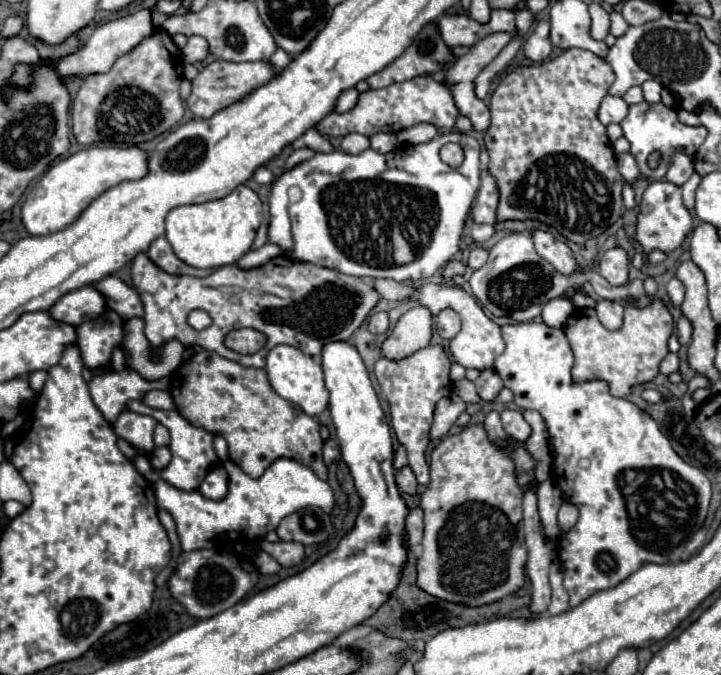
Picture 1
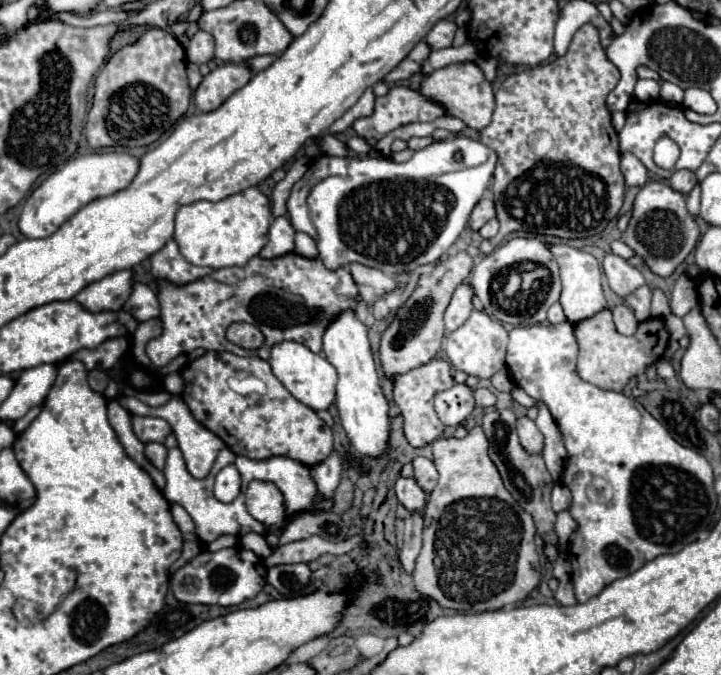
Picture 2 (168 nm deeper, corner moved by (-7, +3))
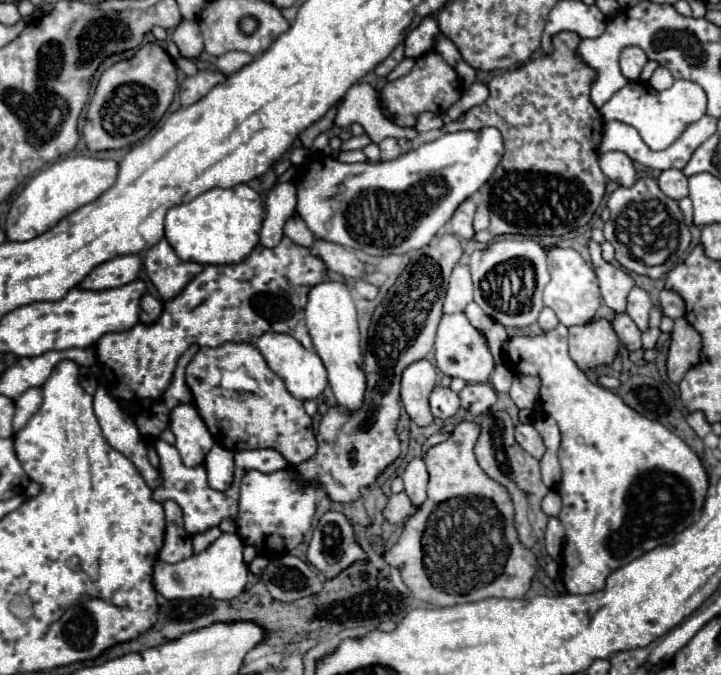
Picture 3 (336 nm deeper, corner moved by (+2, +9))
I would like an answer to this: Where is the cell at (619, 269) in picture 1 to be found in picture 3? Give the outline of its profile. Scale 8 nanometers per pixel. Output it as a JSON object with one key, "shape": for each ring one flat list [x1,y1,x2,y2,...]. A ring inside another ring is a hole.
{"shape":[[593,239,589,241,589,251,591,251,591,261,595,265,595,273,601,285,601,295,603,295,605,305,613,309,615,313,625,313,627,295,635,285,633,279,623,269,617,269,609,265,607,261,603,261,601,247]]}

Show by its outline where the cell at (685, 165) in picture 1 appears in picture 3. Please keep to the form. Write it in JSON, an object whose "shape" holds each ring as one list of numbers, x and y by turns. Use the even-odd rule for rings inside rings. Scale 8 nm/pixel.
{"shape":[[665,169,659,175,657,183,661,191,675,201,681,201,683,197,687,197,687,177,679,169]]}

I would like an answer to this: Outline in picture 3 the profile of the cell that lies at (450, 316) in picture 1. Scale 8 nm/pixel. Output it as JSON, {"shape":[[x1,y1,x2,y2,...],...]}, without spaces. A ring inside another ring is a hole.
{"shape":[[455,265,449,281,449,289,445,295,445,305,443,313,457,313,463,311,465,305,473,301,473,283,471,283,471,273,467,265]]}

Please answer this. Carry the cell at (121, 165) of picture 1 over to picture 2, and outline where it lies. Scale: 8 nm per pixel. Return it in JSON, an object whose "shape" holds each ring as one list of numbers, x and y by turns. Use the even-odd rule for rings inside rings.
{"shape":[[110,151,110,153,86,153,82,157,72,157,63,165,57,167,50,177,38,185,38,189,34,189,34,193,26,199,24,207,22,207,22,215,20,215,20,221,18,221,18,227,20,231,30,237,30,239,42,239,42,237,48,237,52,235,66,219,70,219,70,215,74,215,76,211,80,211,86,203,102,197,102,195,112,195,114,191,120,191,120,189,126,189,134,175,138,173,138,159,128,155,128,153,116,153,116,151]]}

